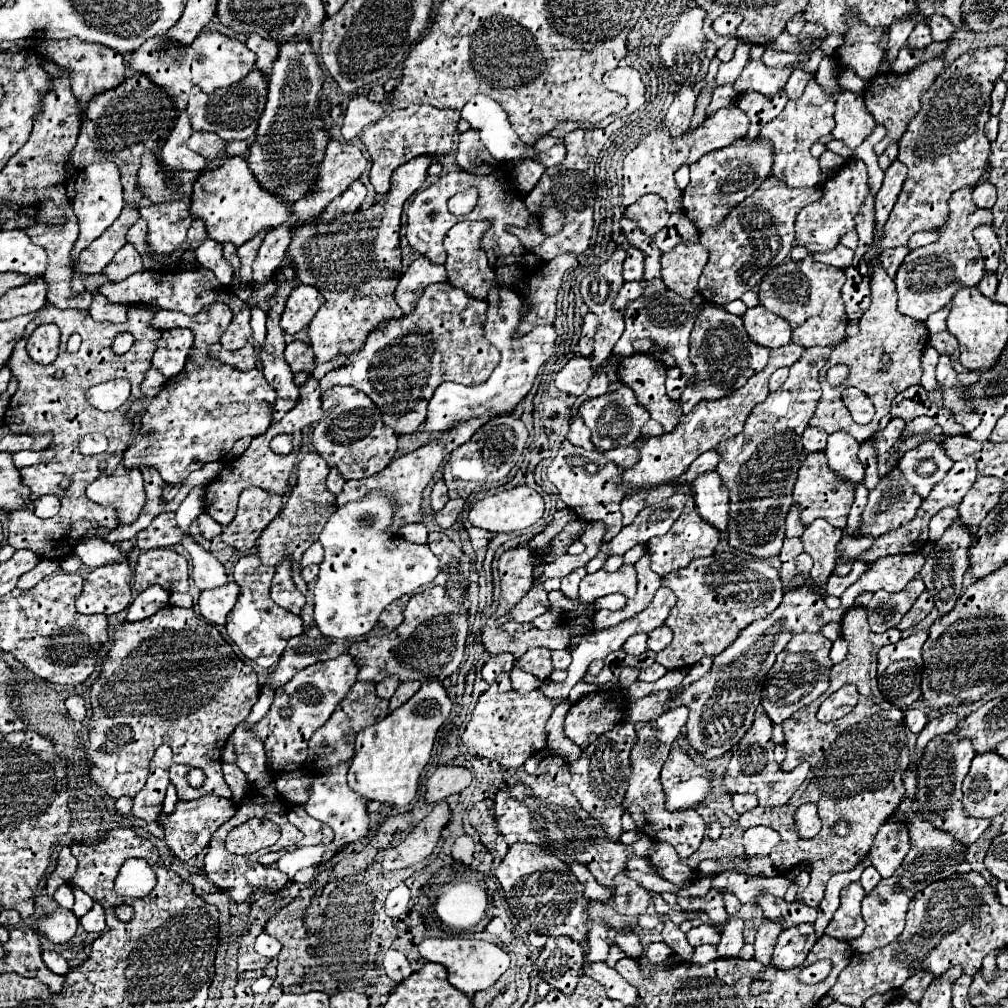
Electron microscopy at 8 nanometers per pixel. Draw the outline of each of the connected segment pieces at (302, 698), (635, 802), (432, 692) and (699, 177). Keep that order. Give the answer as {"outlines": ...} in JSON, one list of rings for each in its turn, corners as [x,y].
{"outlines":[[[[345,653],[333,661],[315,663],[299,671],[287,685],[279,687],[267,715],[257,721],[251,731],[263,741],[269,767],[275,773],[287,773],[299,769],[307,761],[307,741],[311,735],[331,717],[335,707],[343,701],[347,691],[357,681],[357,665]]],[[[677,707],[673,711],[663,713],[659,719],[649,721],[645,727],[641,727],[637,731],[637,743],[631,751],[631,769],[633,771],[631,771],[627,801],[625,801],[627,811],[635,819],[637,829],[641,833],[649,835],[651,839],[671,843],[677,849],[679,857],[683,857],[683,859],[699,849],[701,839],[705,837],[707,825],[695,809],[685,809],[685,811],[667,811],[665,809],[665,793],[663,793],[663,787],[659,781],[659,771],[669,757],[671,743],[681,733],[681,729],[687,721],[687,715],[689,715],[687,707]]],[[[427,681],[421,689],[399,709],[389,713],[383,721],[369,729],[363,729],[355,741],[355,757],[349,767],[349,787],[369,801],[381,801],[389,805],[409,805],[419,787],[423,767],[431,757],[437,729],[451,713],[451,699],[439,681]]],[[[741,137],[737,143],[703,155],[691,165],[691,183],[683,191],[685,215],[693,225],[703,231],[711,225],[719,225],[729,211],[739,205],[745,197],[761,187],[761,183],[771,175],[773,165],[773,145],[769,141],[757,141]]]]}

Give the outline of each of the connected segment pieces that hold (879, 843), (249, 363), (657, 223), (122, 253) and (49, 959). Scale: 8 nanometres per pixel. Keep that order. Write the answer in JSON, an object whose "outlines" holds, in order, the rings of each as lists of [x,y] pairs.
{"outlines":[[[[883,823],[873,839],[869,857],[883,879],[891,877],[911,849],[905,823]]],[[[217,343],[217,345],[213,345],[211,353],[213,353],[215,359],[219,359],[219,361],[223,361],[223,363],[227,363],[227,365],[239,369],[239,371],[249,371],[249,369],[253,369],[255,363],[257,363],[255,347],[253,347],[251,343],[243,345],[243,347],[237,349],[237,351],[227,351],[227,349],[223,349],[223,347]]],[[[645,195],[643,199],[635,201],[625,209],[625,217],[637,221],[637,225],[653,237],[661,227],[667,225],[669,213],[665,209],[665,201],[657,195]]],[[[127,243],[117,251],[113,261],[103,269],[101,275],[105,275],[107,281],[123,281],[125,277],[129,277],[137,271],[143,271],[141,257],[139,257],[137,249],[131,243]]],[[[43,951],[43,961],[45,961],[45,965],[47,965],[53,973],[65,975],[65,973],[69,971],[67,961],[65,961],[59,953],[55,953],[55,951]]]]}

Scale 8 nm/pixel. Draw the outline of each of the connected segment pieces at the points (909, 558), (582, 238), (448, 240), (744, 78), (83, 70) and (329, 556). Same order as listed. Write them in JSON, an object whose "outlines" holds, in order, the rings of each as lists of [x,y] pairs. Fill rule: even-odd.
{"outlines":[[[[911,553],[911,555],[893,555],[893,557],[881,557],[877,559],[861,577],[857,583],[853,583],[847,591],[843,593],[841,601],[843,607],[849,609],[855,601],[855,597],[861,591],[901,591],[911,579],[917,577],[917,573],[921,571],[925,559],[919,553]]],[[[611,125],[605,129],[593,129],[593,131],[577,129],[565,137],[565,147],[567,147],[565,161],[557,167],[549,167],[543,173],[543,177],[539,179],[537,187],[525,197],[525,205],[535,215],[535,223],[527,229],[509,227],[509,233],[517,235],[529,253],[535,253],[543,261],[551,261],[553,257],[563,255],[563,253],[579,255],[589,247],[589,239],[593,233],[593,203],[595,203],[595,191],[597,191],[593,169],[595,169],[595,161],[597,161],[601,149],[605,147],[607,139],[611,137],[611,131],[613,131]],[[543,205],[559,207],[565,213],[565,229],[561,233],[557,233],[555,237],[545,237],[539,229],[539,209]]],[[[457,223],[445,235],[445,251],[447,251],[445,267],[447,267],[447,273],[449,273],[449,283],[453,287],[463,289],[465,293],[469,293],[469,297],[475,297],[475,299],[481,299],[481,301],[485,301],[489,289],[497,285],[495,273],[487,265],[485,251],[479,247],[481,235],[487,229],[489,229],[489,223]]],[[[751,59],[739,79],[733,83],[735,89],[739,93],[743,91],[757,91],[761,95],[775,95],[779,89],[785,87],[789,75],[791,75],[793,67],[785,67],[785,69],[769,69],[767,65],[763,65],[761,59]]],[[[71,37],[71,39],[63,39],[63,41],[41,41],[41,51],[45,51],[59,67],[71,71],[71,87],[73,87],[73,93],[75,97],[81,101],[79,103],[79,109],[81,113],[85,113],[87,109],[87,101],[97,95],[97,93],[103,93],[107,89],[113,89],[117,87],[125,77],[125,61],[123,61],[123,55],[119,55],[115,49],[109,49],[105,45],[93,45],[93,43],[85,43],[85,41],[79,41],[77,37]]],[[[371,491],[367,497],[339,507],[327,521],[325,529],[321,531],[319,541],[325,549],[325,559],[319,565],[321,571],[313,595],[315,595],[315,623],[325,637],[357,639],[361,635],[367,635],[375,627],[377,617],[389,603],[429,585],[439,573],[439,559],[431,553],[429,547],[407,543],[403,537],[387,533],[385,527],[375,527],[377,521],[373,521],[373,525],[363,523],[369,511],[397,511],[395,507],[397,507],[395,497],[389,497],[383,491]]]]}

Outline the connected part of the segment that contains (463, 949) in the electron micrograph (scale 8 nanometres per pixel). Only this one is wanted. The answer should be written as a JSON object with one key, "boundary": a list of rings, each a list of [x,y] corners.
{"boundary":[[[461,937],[425,939],[425,941],[421,941],[419,951],[425,961],[445,965],[445,969],[449,973],[449,983],[455,989],[463,991],[467,997],[473,997],[477,991],[489,989],[509,967],[509,955],[503,949],[499,949],[493,943],[477,941],[477,939],[461,939]]]}

